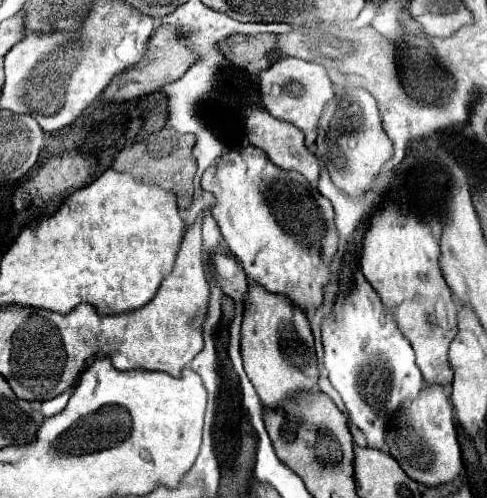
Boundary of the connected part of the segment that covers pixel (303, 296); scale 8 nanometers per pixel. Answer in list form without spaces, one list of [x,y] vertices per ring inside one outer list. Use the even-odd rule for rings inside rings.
[[[255,147],[241,149],[241,153],[225,153],[211,169],[203,173],[201,187],[215,195],[215,205],[211,207],[211,213],[217,219],[221,235],[229,245],[231,253],[243,265],[249,281],[259,283],[269,293],[283,293],[297,307],[303,307],[303,311],[317,309],[323,303],[323,289],[331,281],[331,261],[337,255],[339,245],[339,235],[333,219],[333,205],[321,193],[317,195],[317,189],[311,187],[309,181],[305,181],[297,171],[287,171],[285,177],[285,171],[269,167],[261,181],[253,181],[247,175],[247,163],[259,155],[263,153]]]

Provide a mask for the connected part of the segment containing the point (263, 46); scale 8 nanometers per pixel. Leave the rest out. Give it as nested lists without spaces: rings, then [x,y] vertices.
[[[233,35],[223,43],[223,51],[227,59],[233,61],[233,65],[245,69],[251,75],[259,75],[281,57],[275,35]]]

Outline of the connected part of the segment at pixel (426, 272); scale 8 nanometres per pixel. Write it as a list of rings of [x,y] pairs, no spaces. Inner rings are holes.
[[[387,205],[371,219],[371,227],[367,229],[363,239],[361,271],[383,299],[383,305],[391,311],[399,331],[409,339],[411,347],[415,349],[417,365],[427,385],[447,385],[453,381],[453,369],[447,365],[445,359],[447,359],[449,343],[457,335],[457,303],[453,301],[453,295],[441,275],[439,257],[441,257],[441,249],[431,233],[431,227],[423,223],[419,217],[415,217],[413,213],[409,213],[409,219],[405,219],[405,215],[395,211],[391,205]]]

